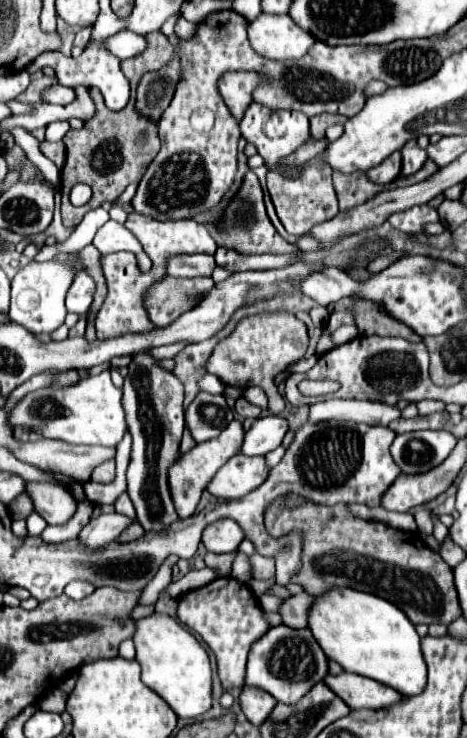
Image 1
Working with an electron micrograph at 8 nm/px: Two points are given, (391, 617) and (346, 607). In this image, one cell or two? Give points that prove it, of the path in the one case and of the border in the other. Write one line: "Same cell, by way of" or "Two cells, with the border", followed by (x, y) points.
Same cell, by way of (369, 619)

